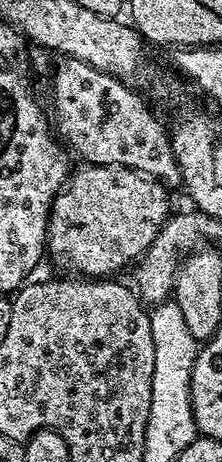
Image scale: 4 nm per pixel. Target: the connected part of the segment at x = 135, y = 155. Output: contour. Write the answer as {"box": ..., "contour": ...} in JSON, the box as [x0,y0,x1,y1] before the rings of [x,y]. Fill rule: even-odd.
{"box":[51,57,181,187],"contour":[[[63,57],[56,61],[51,73],[51,105],[55,108],[53,125],[62,144],[87,165],[135,169],[168,187],[178,186],[181,176],[171,150],[171,134],[165,121],[163,125],[151,110],[152,102],[140,90],[81,63],[81,59]]]}

